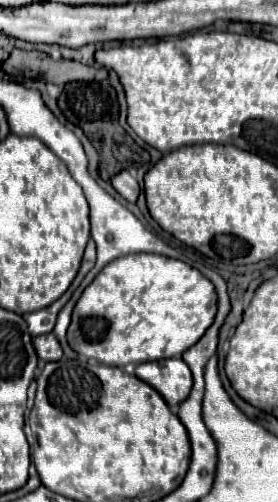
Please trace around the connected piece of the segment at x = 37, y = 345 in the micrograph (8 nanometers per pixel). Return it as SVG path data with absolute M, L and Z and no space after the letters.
M46 333L40 337L34 337L34 349L38 353L38 357L47 362L58 361L62 357L62 347L58 343L58 339L54 337L54 333Z

